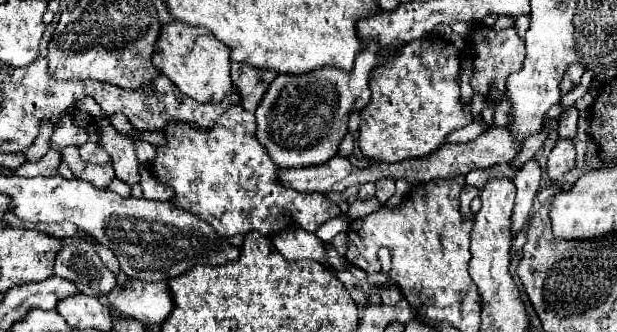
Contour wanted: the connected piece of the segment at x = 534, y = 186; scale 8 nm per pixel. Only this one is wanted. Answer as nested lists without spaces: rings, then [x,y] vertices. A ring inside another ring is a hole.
[[[530,159],[528,163],[522,165],[522,169],[518,171],[514,185],[518,189],[516,193],[516,203],[512,209],[512,237],[516,237],[516,233],[520,229],[524,229],[526,221],[528,221],[528,213],[532,209],[532,201],[534,195],[540,187],[540,167],[536,163],[536,159]]]

